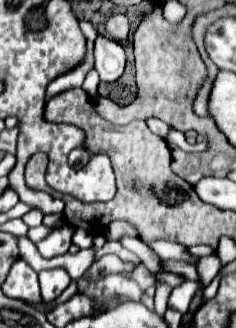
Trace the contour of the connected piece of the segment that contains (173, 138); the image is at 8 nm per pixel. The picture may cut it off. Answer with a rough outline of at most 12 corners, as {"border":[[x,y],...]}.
{"border":[[176,129],[169,132],[167,143],[186,152],[201,152],[205,141],[189,144],[184,133]]}

